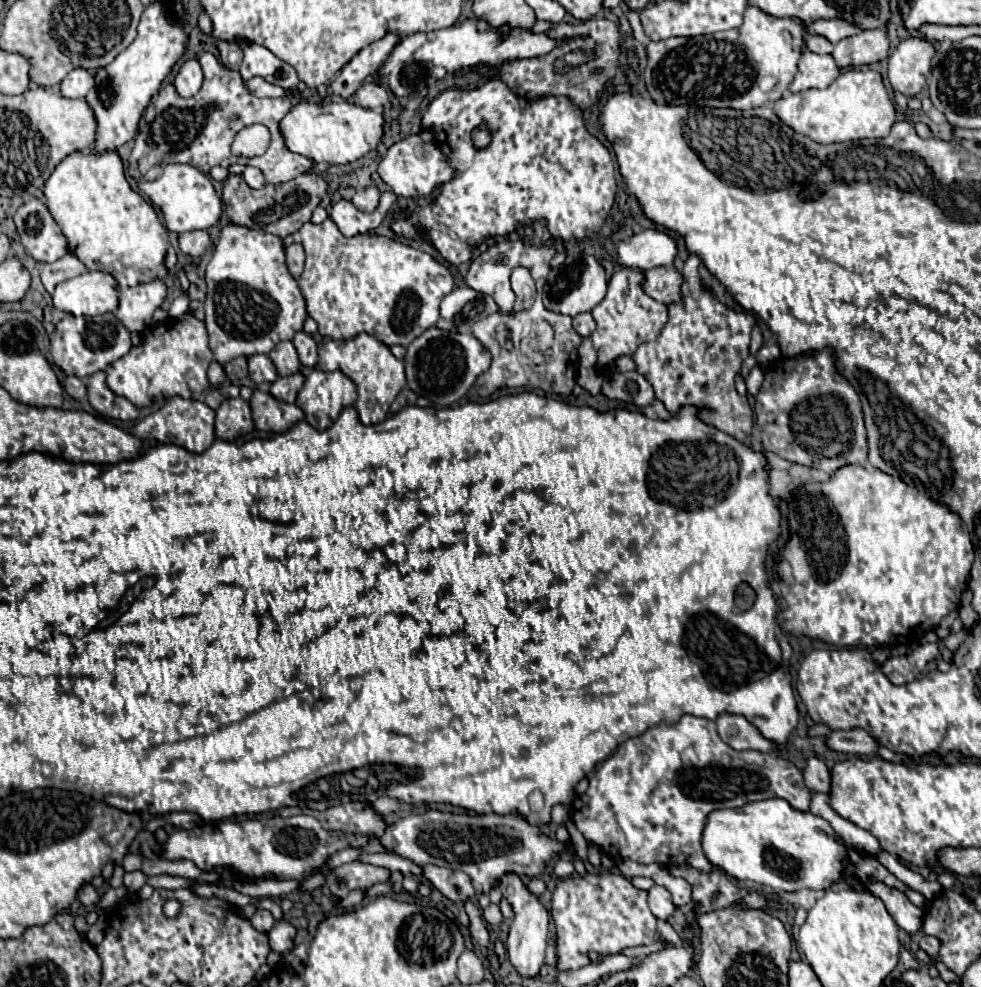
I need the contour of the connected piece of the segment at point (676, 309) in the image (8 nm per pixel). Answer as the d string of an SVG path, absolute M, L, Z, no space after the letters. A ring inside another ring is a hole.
M690 255L682 269L682 297L668 305L668 323L652 343L640 345L640 357L634 359L638 373L642 373L654 387L656 399L664 403L670 415L676 415L682 407L698 407L698 417L732 435L738 441L746 441L754 425L754 413L746 401L736 393L734 381L740 373L742 361L748 357L750 327L754 317L750 313L736 313L722 305L714 295L706 293L700 283L701 259Z

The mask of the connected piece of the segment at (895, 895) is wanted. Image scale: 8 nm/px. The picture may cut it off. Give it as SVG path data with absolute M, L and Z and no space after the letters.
M874 883L870 891L884 901L884 905L888 907L888 913L894 917L898 927L902 927L906 933L914 935L916 931L922 929L924 911L912 905L902 891L890 891L890 887L882 887L882 883Z

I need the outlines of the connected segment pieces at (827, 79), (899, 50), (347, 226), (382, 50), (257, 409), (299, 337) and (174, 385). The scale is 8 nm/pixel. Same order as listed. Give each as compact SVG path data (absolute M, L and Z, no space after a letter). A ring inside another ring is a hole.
M804 49L798 61L798 73L790 83L790 91L798 93L814 87L822 89L822 87L828 87L838 75L840 75L840 69L832 59L832 55L818 55Z
M910 37L902 41L888 59L888 79L894 91L906 97L918 95L926 87L926 75L932 69L936 49L928 39Z
M390 191L382 195L380 205L376 207L374 213L362 213L350 201L338 201L334 203L330 217L338 225L344 237L364 235L364 233L372 233L384 221L384 217L388 215L394 203L396 203L396 195Z
M386 33L382 39L366 45L358 55L352 57L352 61L342 69L340 77L330 85L330 93L344 99L352 97L354 91L360 87L360 83L386 61L386 55L390 55L396 43L398 35Z
M258 389L250 399L250 407L252 407L254 425L260 431L284 433L304 419L304 413L298 405L276 401L270 393Z
M298 331L298 333L294 335L292 343L294 343L294 347L296 347L298 355L300 355L300 363L302 363L304 367L312 369L312 367L316 365L316 361L318 361L318 347L316 347L316 341L314 341L308 333Z
M184 313L176 323L162 323L152 327L140 345L132 347L124 357L110 363L106 369L108 389L120 397L126 397L136 407L150 407L156 401L180 395L184 399L202 399L210 389L206 377L208 363L212 361L212 349L208 345L208 333L202 321L192 313Z

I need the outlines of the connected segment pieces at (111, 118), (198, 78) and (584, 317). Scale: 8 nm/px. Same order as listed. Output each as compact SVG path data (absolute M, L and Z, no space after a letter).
M162 3L148 5L138 25L138 37L126 51L122 51L110 65L98 69L96 85L88 91L86 103L94 111L96 141L94 151L114 151L134 139L140 117L150 103L152 95L160 89L160 83L170 73L174 63L182 57L186 47L186 35L178 23L168 23L162 13Z
M188 59L182 63L178 75L174 77L174 87L182 97L190 97L196 95L198 89L202 87L202 67L196 59Z
M582 313L582 315L574 317L574 329L576 329L578 335L590 337L590 333L596 329L596 323L594 323L594 319L592 319L590 313Z

